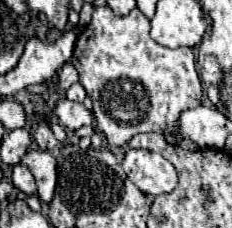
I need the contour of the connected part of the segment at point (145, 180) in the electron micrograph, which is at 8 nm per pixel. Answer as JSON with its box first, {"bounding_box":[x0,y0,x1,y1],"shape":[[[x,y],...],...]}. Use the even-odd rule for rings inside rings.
{"bounding_box":[122,149,178,195],"shape":[[[128,149],[122,167],[132,183],[146,195],[170,193],[178,183],[174,165],[150,149]]]}

